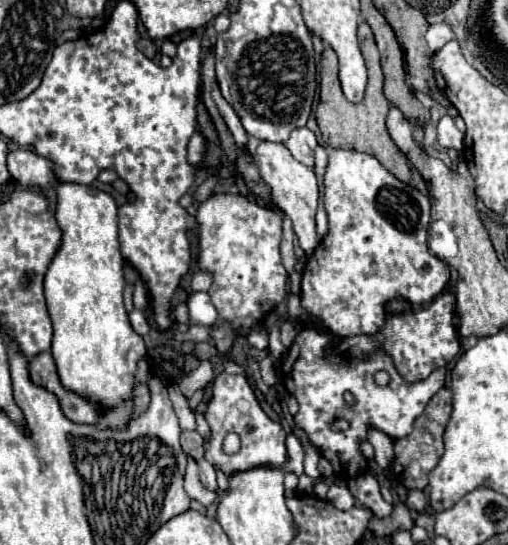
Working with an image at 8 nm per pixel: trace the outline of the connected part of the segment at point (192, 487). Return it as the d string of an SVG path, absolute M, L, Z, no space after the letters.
M188 459L188 469L186 469L186 477L184 477L184 489L190 495L190 499L196 499L204 507L208 507L210 503L214 503L214 499L218 497L216 491L208 491L200 483L200 479L198 479L198 467L196 467L194 459Z

